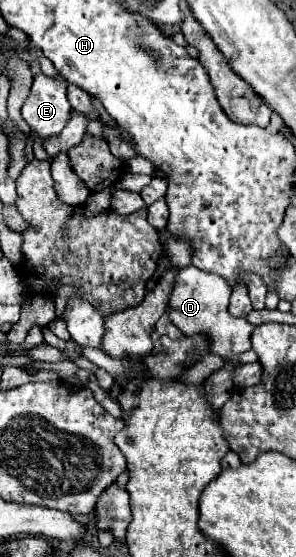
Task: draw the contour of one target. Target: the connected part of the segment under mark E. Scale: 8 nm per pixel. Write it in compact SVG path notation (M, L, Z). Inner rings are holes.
M35 74L29 98L21 108L23 120L41 136L49 138L59 134L71 118L71 104L67 100L67 86L69 82L57 76Z

